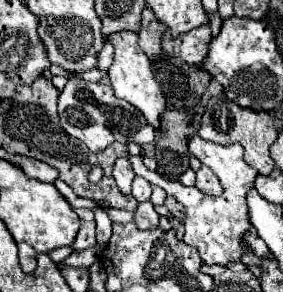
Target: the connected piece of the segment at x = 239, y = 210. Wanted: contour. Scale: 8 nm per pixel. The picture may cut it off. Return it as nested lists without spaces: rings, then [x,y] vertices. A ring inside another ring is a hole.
[[[197,134],[189,140],[189,152],[201,160],[201,164],[209,166],[215,176],[219,178],[221,186],[223,186],[223,194],[221,196],[211,196],[205,194],[197,188],[187,188],[179,182],[171,182],[165,180],[157,174],[151,174],[151,170],[147,168],[145,178],[151,184],[161,186],[169,196],[175,196],[183,206],[185,206],[185,238],[183,242],[195,246],[201,254],[201,260],[205,264],[221,264],[221,266],[229,266],[231,262],[241,262],[243,254],[253,252],[247,242],[245,236],[249,234],[249,230],[253,228],[249,222],[249,214],[247,214],[247,204],[245,204],[245,196],[249,190],[253,190],[253,182],[257,178],[255,168],[251,168],[245,160],[243,160],[243,146],[233,144],[233,146],[219,146],[219,144],[211,144],[203,138],[199,138]]]

